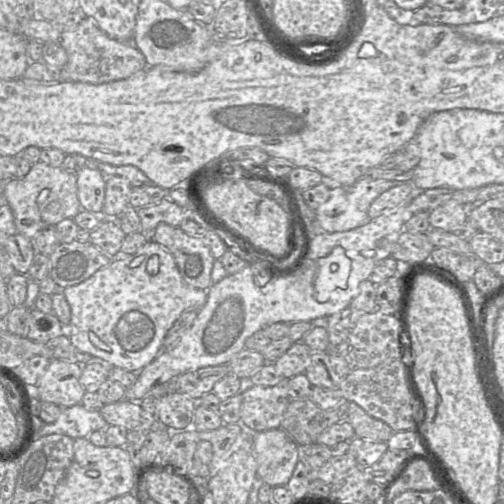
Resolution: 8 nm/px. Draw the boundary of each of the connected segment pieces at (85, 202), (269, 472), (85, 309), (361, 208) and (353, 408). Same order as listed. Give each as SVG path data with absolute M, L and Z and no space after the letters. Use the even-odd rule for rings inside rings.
M81 168L76 171L77 194L82 210L101 212L106 185L100 171L91 168Z
M270 429L254 433L254 456L258 478L271 487L286 486L301 460L301 447L283 429Z
M152 240L148 241L134 254L127 255L120 253L119 251L119 253L115 257L112 257L112 259L113 260L111 260L107 266L99 269L92 276L80 284L60 289L63 292L71 310L71 317L68 325L63 325L63 335L67 335L71 343L79 351L103 360L108 366L118 367L124 370L138 373L150 362L152 362L163 350L163 339L167 331L179 318L182 312L185 310L199 310L206 303L207 290L200 290L188 286L183 281L172 254L165 247L156 242L153 242Z
M324 177L322 183L330 187L331 196L316 209L316 218L322 231L334 233L352 230L364 225L369 220L368 210L371 203L386 190L404 182L362 177L351 186L343 187L337 182Z
M347 402L347 422L354 428L355 437L374 442L387 442L394 430L385 422L370 416L354 402Z

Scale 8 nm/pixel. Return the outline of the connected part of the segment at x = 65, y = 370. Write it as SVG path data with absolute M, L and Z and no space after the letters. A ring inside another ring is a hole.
M62 359L50 360L36 383L38 399L62 408L81 403L85 390L80 384L83 366Z

